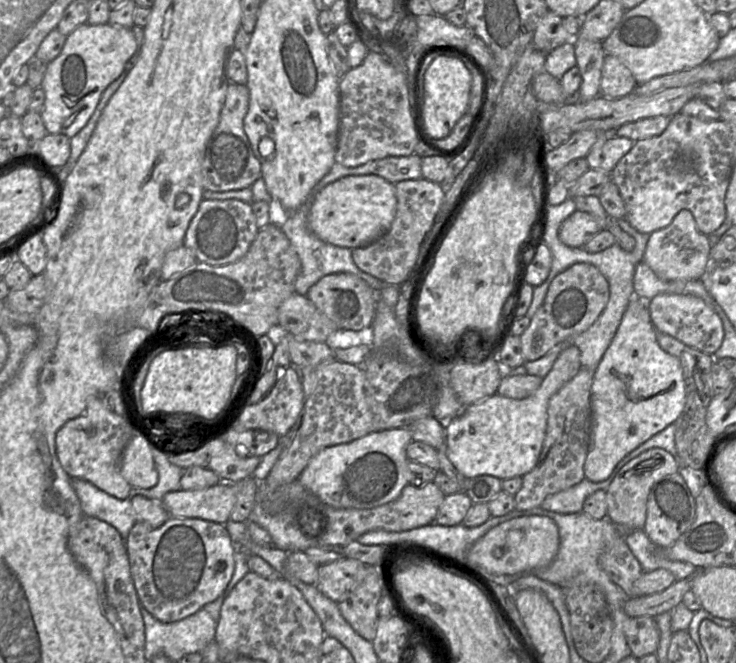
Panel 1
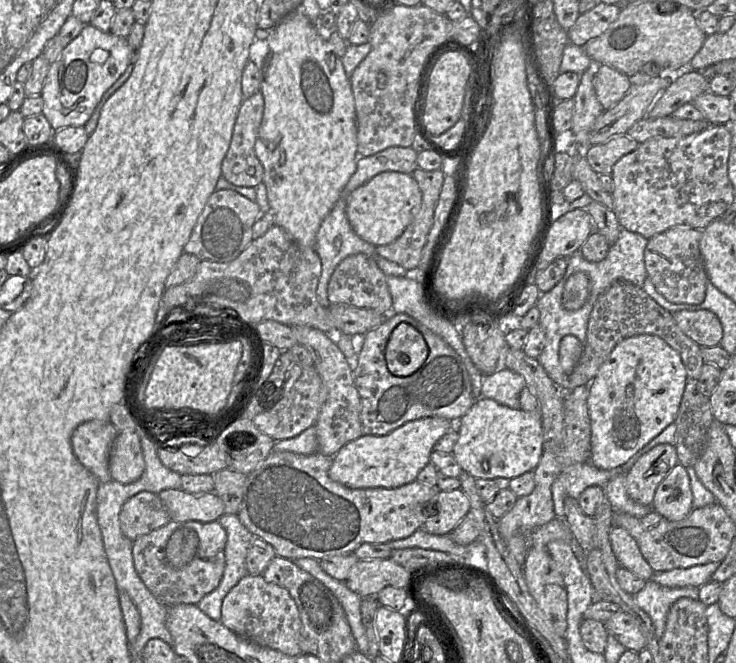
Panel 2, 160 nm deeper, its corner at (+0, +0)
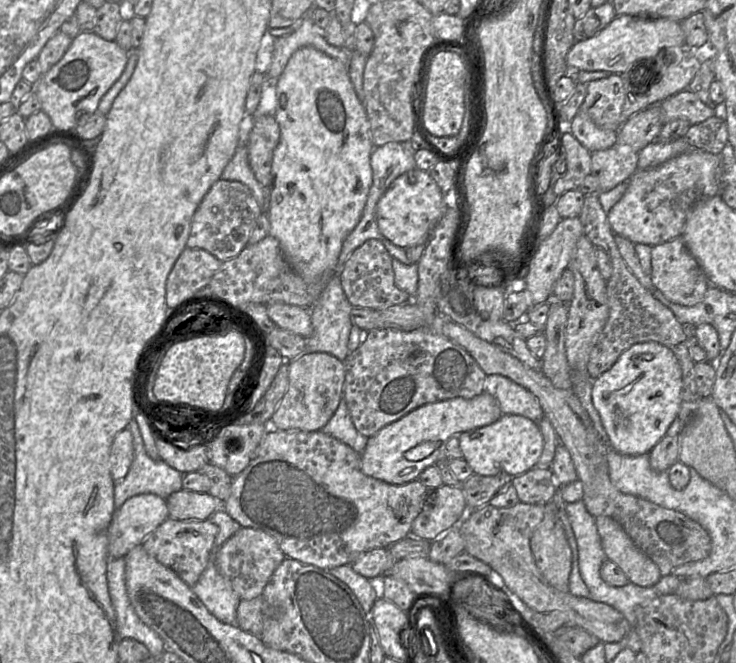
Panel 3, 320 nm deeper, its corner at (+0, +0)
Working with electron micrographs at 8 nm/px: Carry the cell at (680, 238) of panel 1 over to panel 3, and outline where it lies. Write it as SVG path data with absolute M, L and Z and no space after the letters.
M681 237L652 247L650 276L654 287L668 300L687 307L700 303L710 287L706 274Z

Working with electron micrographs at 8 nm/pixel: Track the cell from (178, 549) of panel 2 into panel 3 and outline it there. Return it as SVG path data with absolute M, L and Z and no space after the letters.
M168 517L141 545L150 556L173 570L188 586L193 587L208 565L217 533L218 527L210 519L182 521Z

